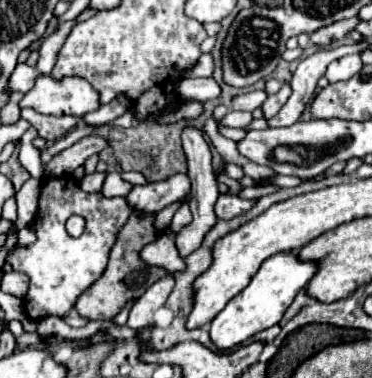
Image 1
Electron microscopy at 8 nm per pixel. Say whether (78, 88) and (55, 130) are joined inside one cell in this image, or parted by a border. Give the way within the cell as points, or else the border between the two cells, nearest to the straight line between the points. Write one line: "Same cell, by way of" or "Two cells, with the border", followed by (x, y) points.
Two cells, with the border (21, 108), (30, 108), (31, 111), (42, 113), (43, 115), (54, 115), (57, 117), (75, 116), (81, 119)

